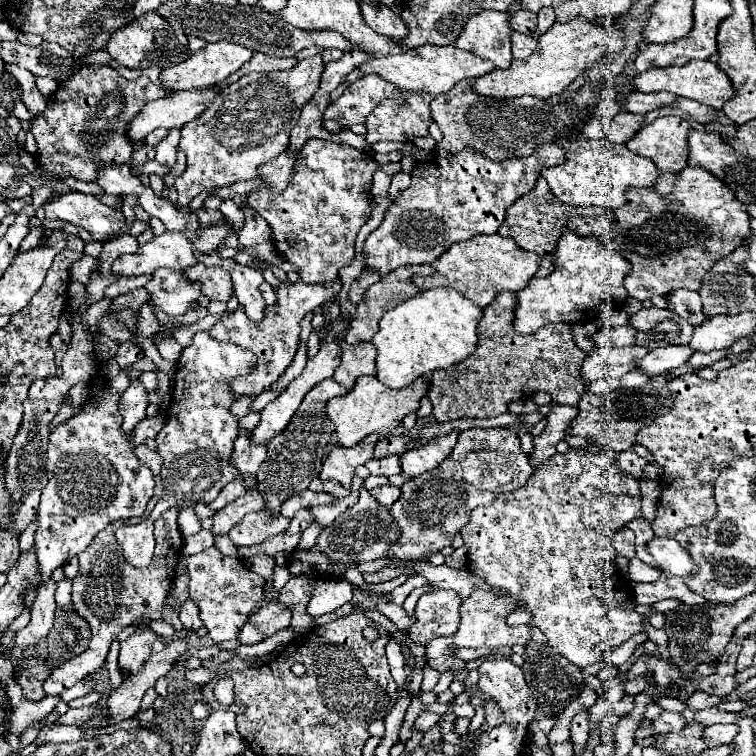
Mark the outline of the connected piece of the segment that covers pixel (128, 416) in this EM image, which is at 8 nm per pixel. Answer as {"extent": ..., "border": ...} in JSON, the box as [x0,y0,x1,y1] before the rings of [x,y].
{"extent":[120,379,148,433],"border":[[[134,379],[120,399],[120,413],[124,417],[126,433],[132,431],[146,417],[146,407],[148,407],[148,391],[144,389],[140,379]]]}

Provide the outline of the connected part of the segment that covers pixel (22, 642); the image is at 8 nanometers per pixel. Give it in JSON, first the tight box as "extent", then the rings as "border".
{"extent":[16,579,56,649],"border":[[[48,579],[44,585],[40,585],[40,589],[36,589],[36,601],[32,603],[32,619],[24,629],[16,633],[16,645],[20,649],[26,649],[28,645],[40,641],[52,629],[56,611],[54,591],[56,591],[54,579]]]}

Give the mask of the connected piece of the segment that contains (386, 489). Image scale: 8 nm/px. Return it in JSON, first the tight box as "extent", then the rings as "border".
{"extent":[370,485,400,505],"border":[[[384,485],[384,487],[376,487],[370,491],[372,497],[380,503],[380,505],[392,505],[392,501],[398,501],[400,497],[400,489],[394,485]]]}

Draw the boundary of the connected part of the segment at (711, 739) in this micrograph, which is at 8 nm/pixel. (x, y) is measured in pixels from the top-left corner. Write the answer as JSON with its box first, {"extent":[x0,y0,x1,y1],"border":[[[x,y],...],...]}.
{"extent":[702,725,736,747],"border":[[[706,725],[702,731],[702,739],[706,747],[718,747],[718,745],[728,745],[736,737],[736,727],[734,725]]]}

